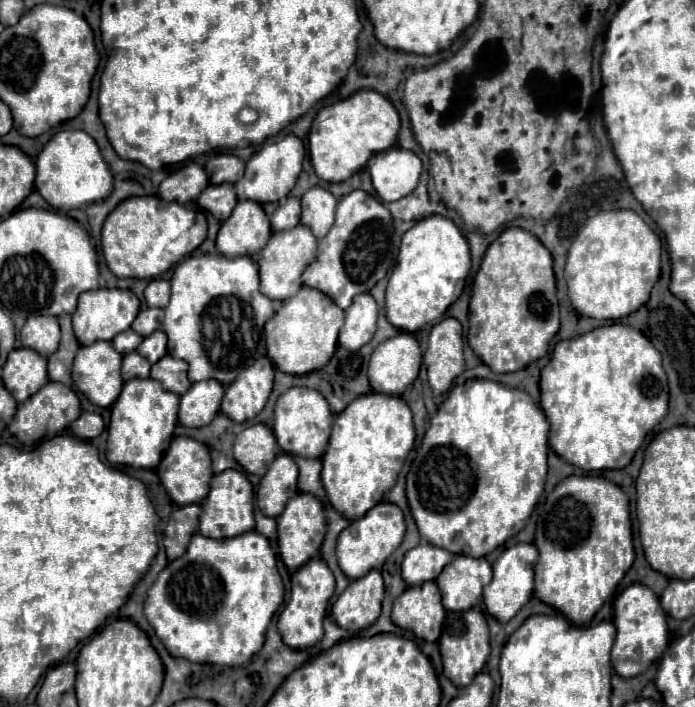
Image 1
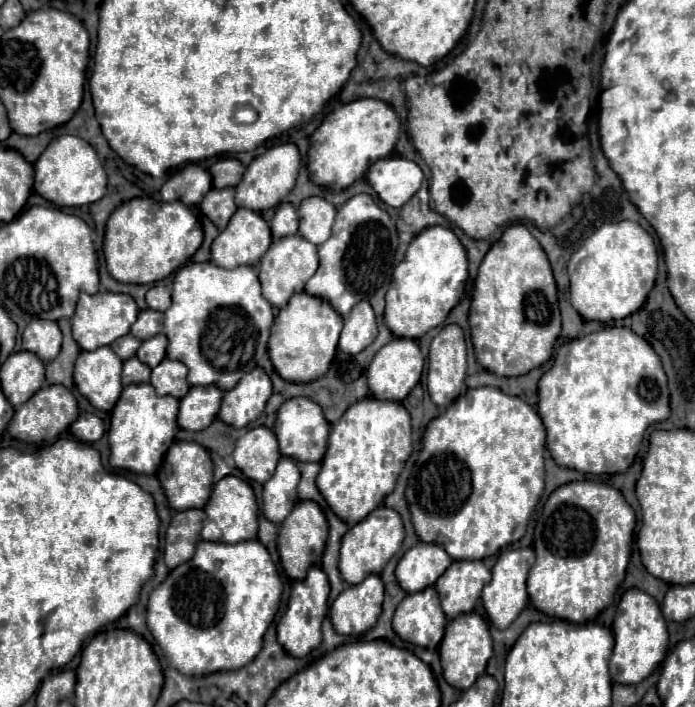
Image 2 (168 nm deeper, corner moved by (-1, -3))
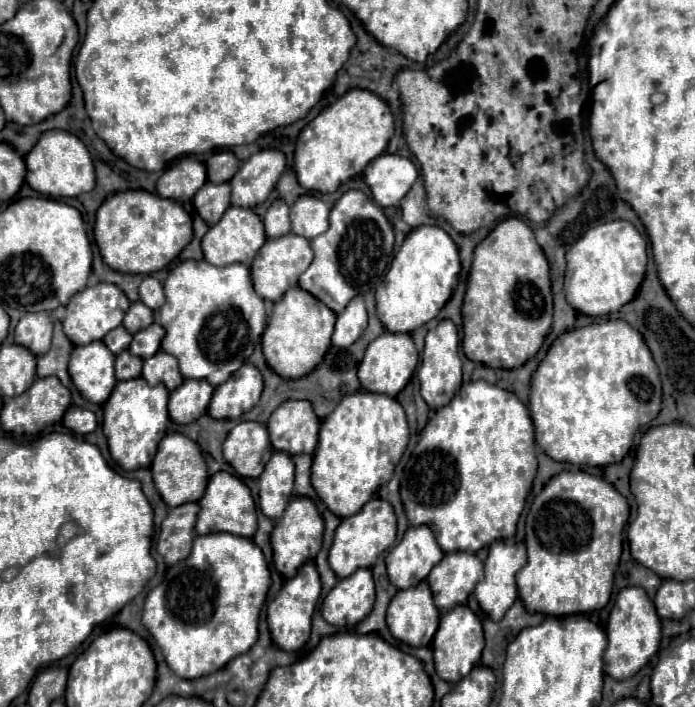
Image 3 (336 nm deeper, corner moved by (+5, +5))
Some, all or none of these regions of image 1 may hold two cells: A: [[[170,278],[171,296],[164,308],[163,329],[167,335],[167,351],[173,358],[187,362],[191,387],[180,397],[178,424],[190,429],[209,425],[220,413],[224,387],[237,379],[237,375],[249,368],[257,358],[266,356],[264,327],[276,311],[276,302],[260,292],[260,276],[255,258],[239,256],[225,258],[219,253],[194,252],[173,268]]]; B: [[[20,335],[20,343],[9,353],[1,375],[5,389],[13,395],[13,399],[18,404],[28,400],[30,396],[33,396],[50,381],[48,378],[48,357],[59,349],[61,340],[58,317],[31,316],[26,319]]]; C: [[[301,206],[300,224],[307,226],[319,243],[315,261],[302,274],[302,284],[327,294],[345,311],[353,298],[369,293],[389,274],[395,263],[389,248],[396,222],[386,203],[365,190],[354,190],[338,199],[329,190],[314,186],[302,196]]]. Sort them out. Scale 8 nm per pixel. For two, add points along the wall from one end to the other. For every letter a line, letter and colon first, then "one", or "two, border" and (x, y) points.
A: two, border (191, 383), (213, 378), (224, 386)
B: two, border (18, 345), (34, 349), (47, 357)
C: two, border (338, 199), (332, 226), (325, 235), (317, 240)

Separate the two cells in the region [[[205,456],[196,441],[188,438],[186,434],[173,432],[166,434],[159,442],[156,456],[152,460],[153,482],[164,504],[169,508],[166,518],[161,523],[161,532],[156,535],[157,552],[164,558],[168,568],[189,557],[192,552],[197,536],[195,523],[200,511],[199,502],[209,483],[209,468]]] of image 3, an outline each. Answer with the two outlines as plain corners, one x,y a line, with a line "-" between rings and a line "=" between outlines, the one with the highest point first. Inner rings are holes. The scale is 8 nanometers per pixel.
168,433
159,442
156,456
152,460
151,472
155,487
168,508
200,502
209,483
209,468
205,456
196,441
183,433
=
199,502
169,508
167,511
168,514
161,523
161,532
156,535
156,549
168,568
183,561
192,552
193,542
197,536
195,523
199,511

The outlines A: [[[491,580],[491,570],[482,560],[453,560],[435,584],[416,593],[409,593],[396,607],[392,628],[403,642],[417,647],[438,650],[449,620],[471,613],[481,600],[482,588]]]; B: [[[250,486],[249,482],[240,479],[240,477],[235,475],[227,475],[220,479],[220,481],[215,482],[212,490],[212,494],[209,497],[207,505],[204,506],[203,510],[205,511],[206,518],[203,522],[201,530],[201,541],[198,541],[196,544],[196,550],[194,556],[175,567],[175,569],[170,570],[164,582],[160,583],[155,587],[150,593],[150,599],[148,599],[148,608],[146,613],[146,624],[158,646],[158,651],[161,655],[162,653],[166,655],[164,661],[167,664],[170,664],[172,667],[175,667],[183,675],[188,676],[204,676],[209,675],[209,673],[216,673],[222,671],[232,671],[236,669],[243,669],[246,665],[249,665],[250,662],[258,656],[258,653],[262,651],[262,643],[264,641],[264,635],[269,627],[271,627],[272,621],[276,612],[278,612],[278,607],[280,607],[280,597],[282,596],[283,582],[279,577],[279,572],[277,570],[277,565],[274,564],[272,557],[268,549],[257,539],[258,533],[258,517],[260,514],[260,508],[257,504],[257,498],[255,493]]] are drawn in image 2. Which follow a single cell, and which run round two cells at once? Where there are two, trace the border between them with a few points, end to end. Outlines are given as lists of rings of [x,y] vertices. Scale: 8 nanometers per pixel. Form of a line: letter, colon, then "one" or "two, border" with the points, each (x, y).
A: two, border (433, 585), (438, 593), (442, 611), (448, 620)
B: two, border (256, 539), (251, 538), (238, 542), (201, 540)

